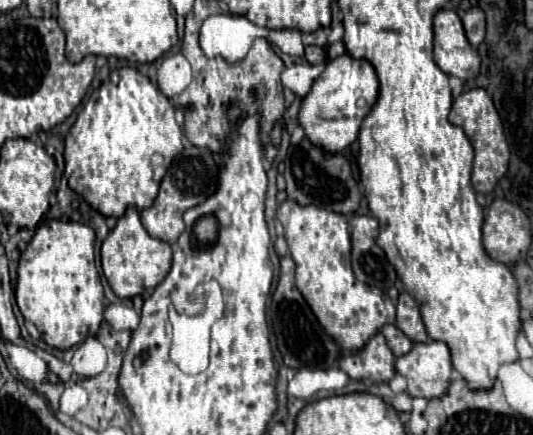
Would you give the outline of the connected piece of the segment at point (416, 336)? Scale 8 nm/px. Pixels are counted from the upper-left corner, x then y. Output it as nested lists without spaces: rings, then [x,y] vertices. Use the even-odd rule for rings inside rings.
[[[401,292],[399,294],[399,302],[397,302],[397,322],[395,326],[413,342],[429,342],[429,336],[425,332],[425,326],[421,322],[421,314],[419,314],[419,306],[417,302],[407,294]]]

